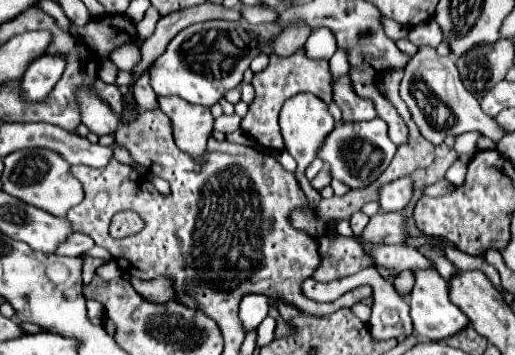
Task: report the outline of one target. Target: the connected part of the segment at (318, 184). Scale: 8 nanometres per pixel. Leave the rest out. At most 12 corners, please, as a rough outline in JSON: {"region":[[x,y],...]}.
{"region":[[322,169],[311,186],[318,192],[330,185],[332,177],[328,169]]}

